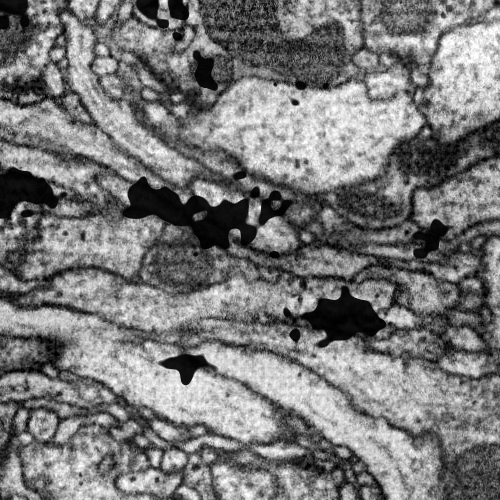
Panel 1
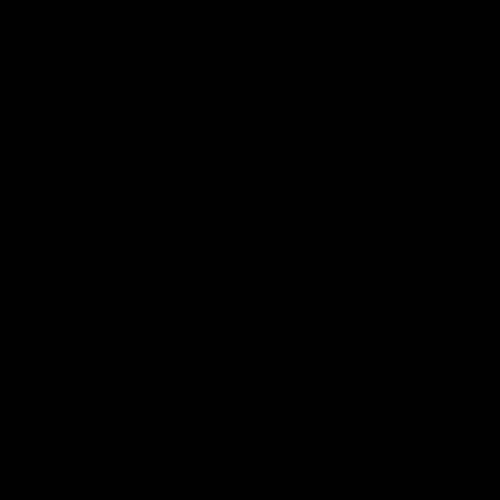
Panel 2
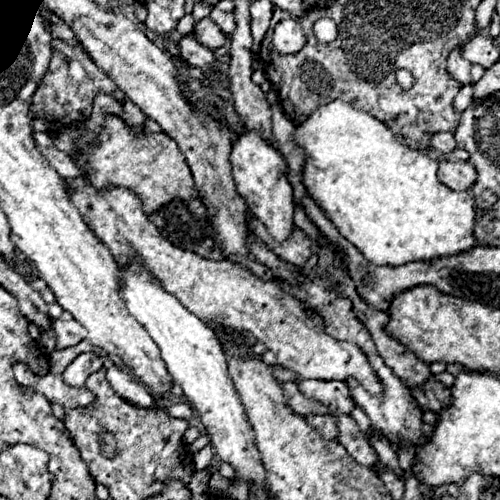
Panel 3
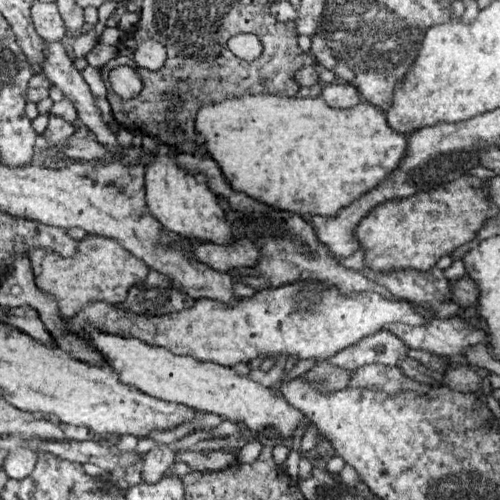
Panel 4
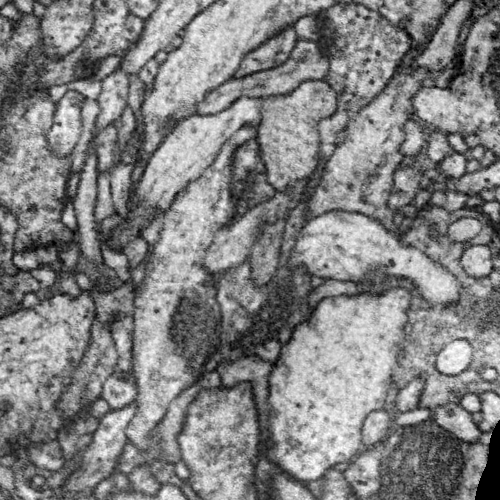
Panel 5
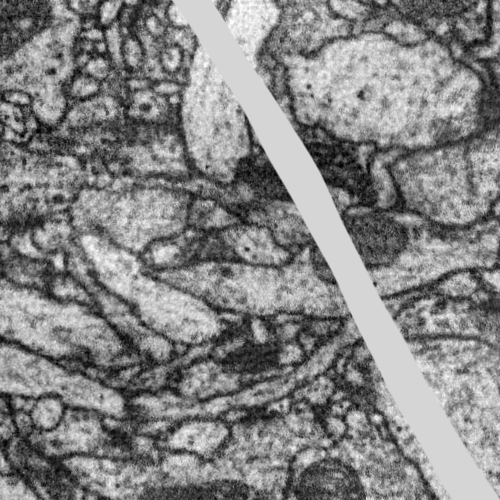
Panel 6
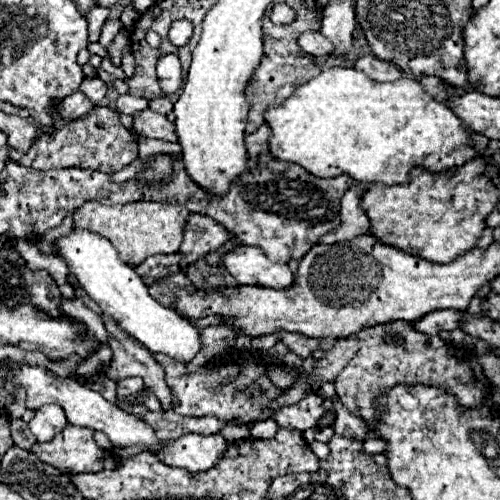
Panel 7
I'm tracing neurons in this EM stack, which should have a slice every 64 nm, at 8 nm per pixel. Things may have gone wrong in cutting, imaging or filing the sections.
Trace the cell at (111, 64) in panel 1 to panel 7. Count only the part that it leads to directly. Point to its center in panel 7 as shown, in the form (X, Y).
(97, 89)

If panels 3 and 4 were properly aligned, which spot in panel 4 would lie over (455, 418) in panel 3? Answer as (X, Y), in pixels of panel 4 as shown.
(485, 294)

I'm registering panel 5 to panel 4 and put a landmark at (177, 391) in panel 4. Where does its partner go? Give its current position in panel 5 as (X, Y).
(153, 172)

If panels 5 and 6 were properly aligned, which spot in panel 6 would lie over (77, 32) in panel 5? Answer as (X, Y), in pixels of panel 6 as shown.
(96, 463)

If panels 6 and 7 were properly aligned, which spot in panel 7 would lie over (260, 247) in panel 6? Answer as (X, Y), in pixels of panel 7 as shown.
(255, 268)

